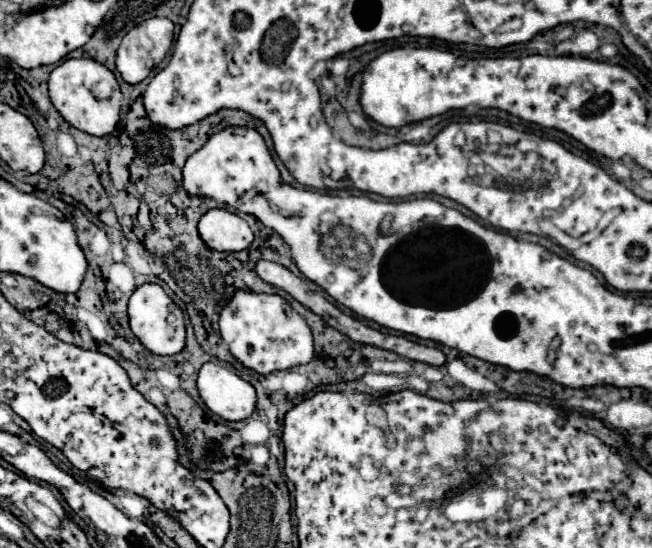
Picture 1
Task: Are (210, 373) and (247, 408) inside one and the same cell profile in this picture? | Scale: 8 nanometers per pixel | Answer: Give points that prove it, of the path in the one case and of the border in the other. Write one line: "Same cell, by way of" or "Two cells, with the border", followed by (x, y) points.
Same cell, by way of (247, 407)

